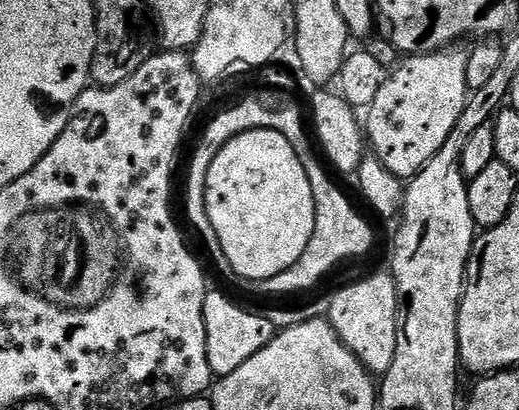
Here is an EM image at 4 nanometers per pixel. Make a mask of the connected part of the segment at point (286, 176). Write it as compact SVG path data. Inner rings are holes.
M244 129L240 131L213 159L207 172L207 190L203 192L208 207L209 220L217 231L217 239L226 259L232 265L236 278L262 283L284 273L297 259L301 251L309 247L315 226L313 187L293 143L272 129Z

